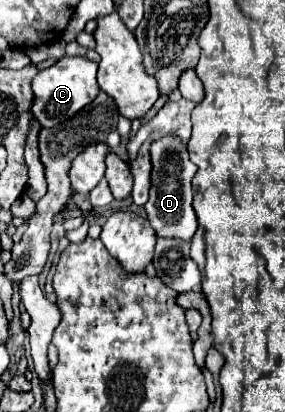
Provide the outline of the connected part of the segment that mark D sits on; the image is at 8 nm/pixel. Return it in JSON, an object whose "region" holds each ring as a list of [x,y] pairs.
{"region":[[[165,134],[159,140],[155,140],[149,152],[153,168],[151,168],[149,200],[143,206],[147,212],[147,220],[159,238],[179,238],[187,242],[197,230],[197,218],[191,206],[193,200],[191,178],[195,176],[197,166],[189,160],[185,144],[175,134]]]}

